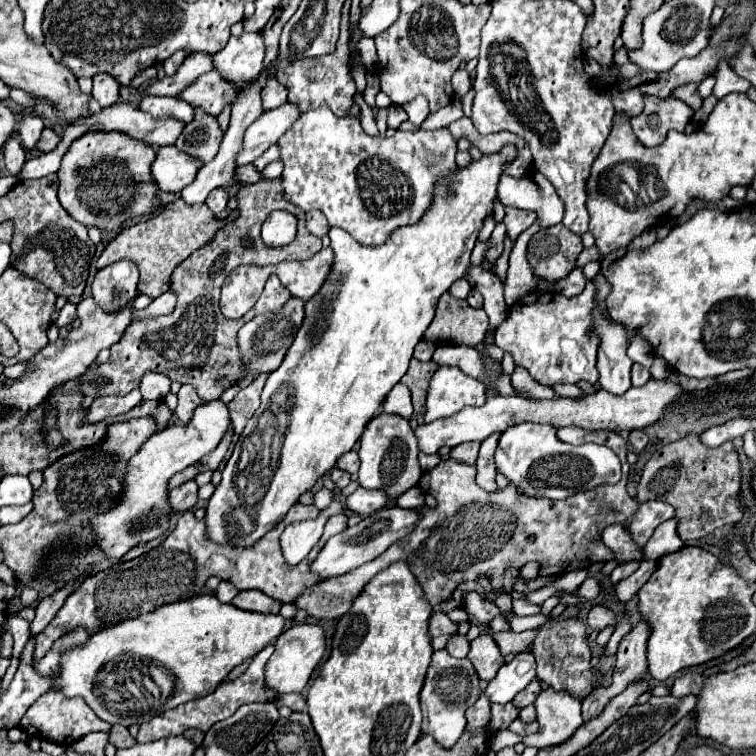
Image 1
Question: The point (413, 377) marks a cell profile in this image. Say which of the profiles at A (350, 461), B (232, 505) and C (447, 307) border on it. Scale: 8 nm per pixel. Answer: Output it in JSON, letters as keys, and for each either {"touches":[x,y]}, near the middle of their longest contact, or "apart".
{"A":"apart","B":{"touches":[407,369]},"C":"apart"}

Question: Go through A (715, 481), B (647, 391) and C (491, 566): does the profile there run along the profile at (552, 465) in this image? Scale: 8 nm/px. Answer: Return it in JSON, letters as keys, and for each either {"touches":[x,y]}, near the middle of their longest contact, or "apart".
{"A":"apart","B":{"touches":[531,422]},"C":{"touches":[595,443]}}

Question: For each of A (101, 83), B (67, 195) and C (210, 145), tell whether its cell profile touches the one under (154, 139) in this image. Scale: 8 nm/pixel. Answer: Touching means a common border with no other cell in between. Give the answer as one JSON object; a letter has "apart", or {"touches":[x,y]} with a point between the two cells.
{"A":{"touches":[111,104]},"B":{"touches":[131,137]},"C":{"touches":[179,134]}}

